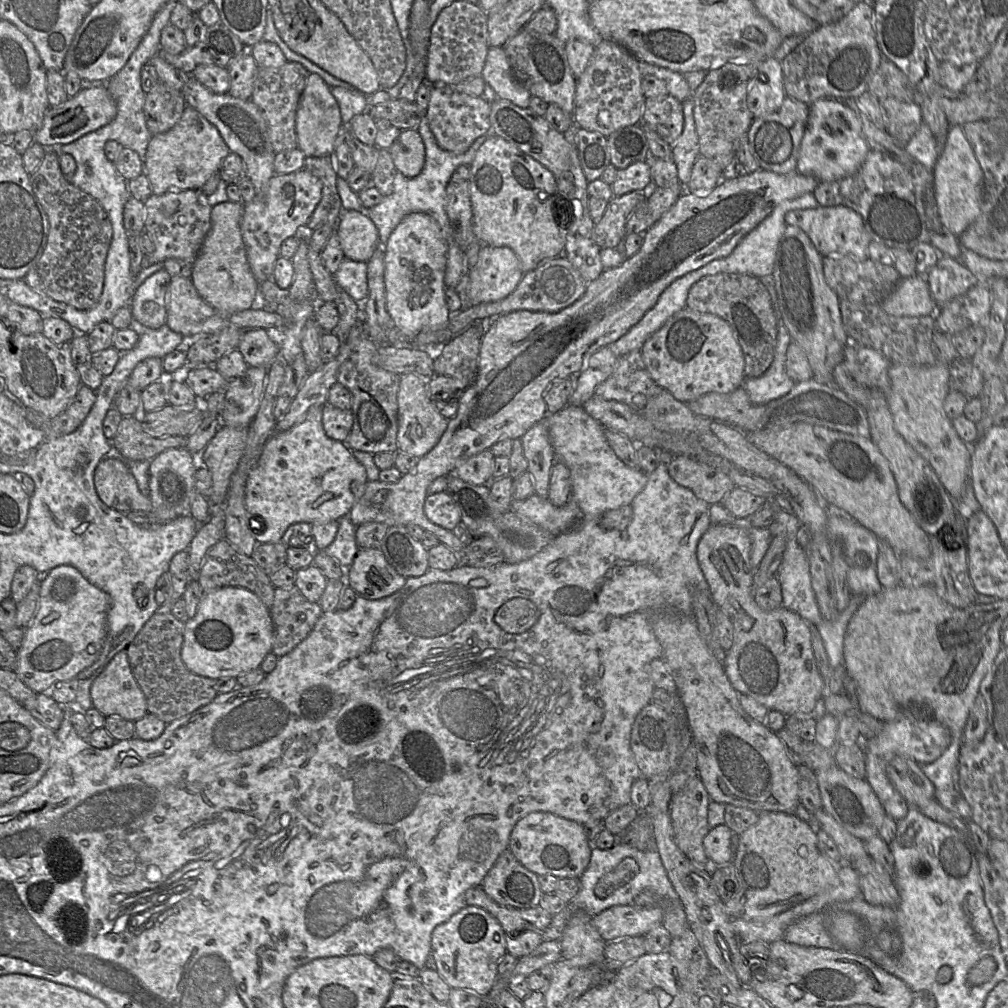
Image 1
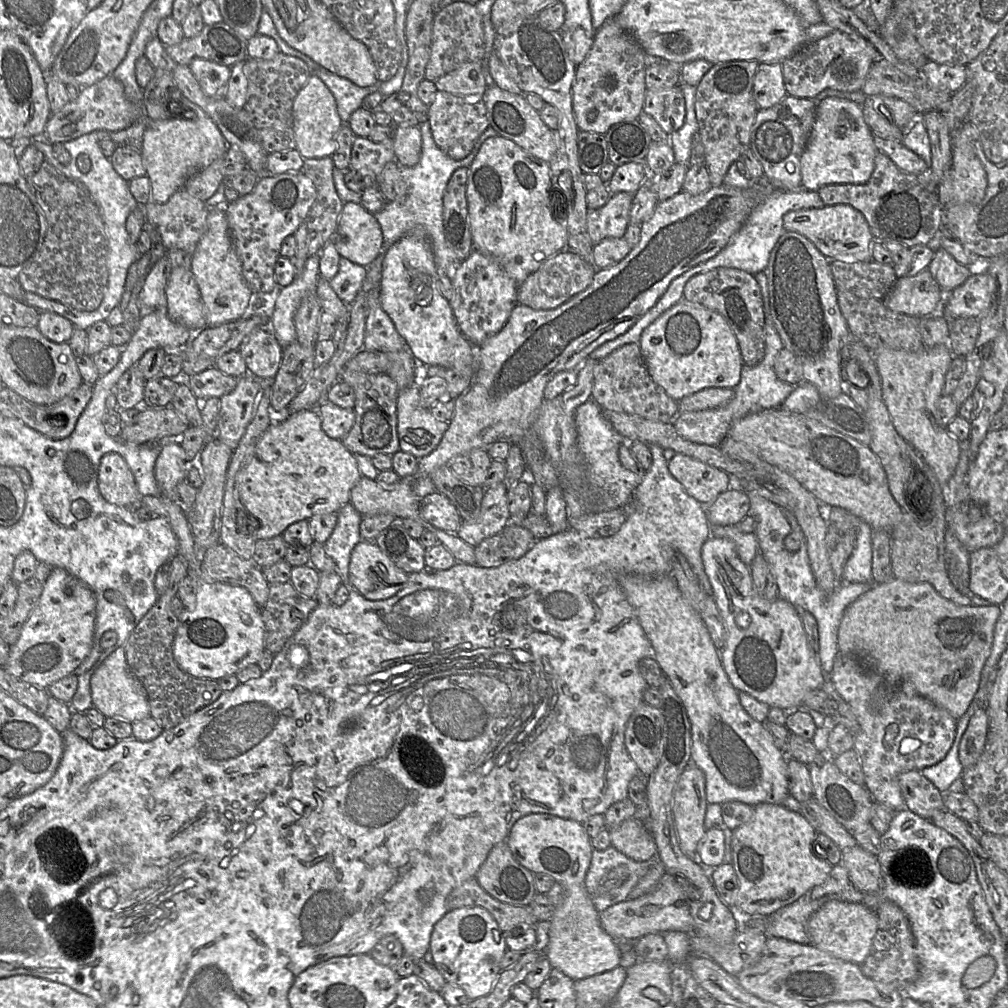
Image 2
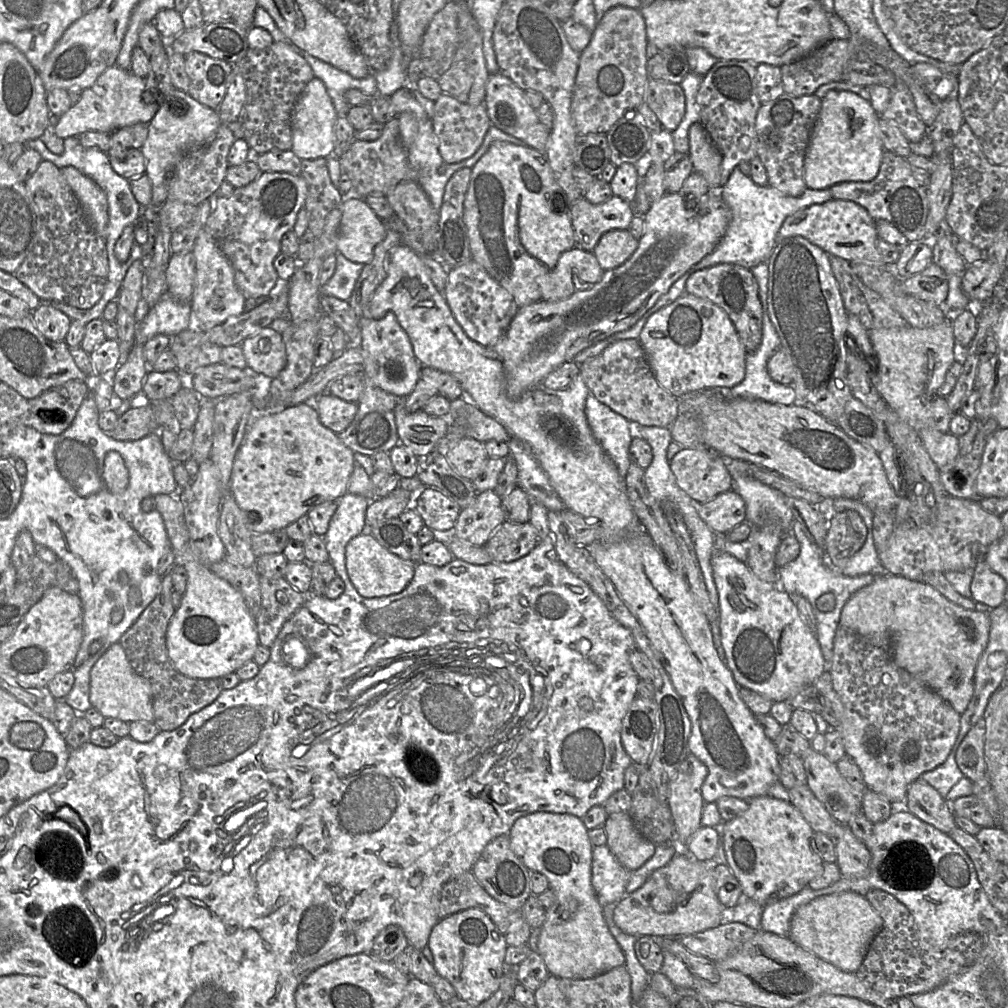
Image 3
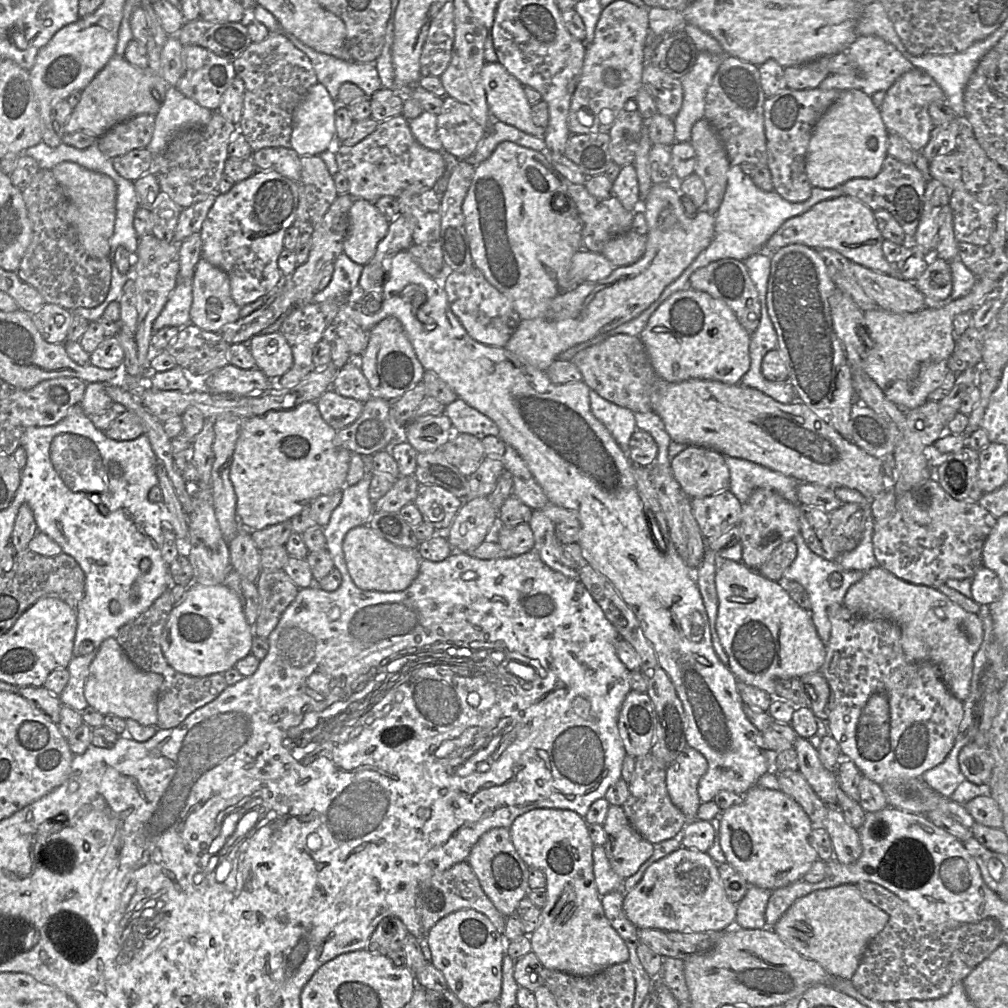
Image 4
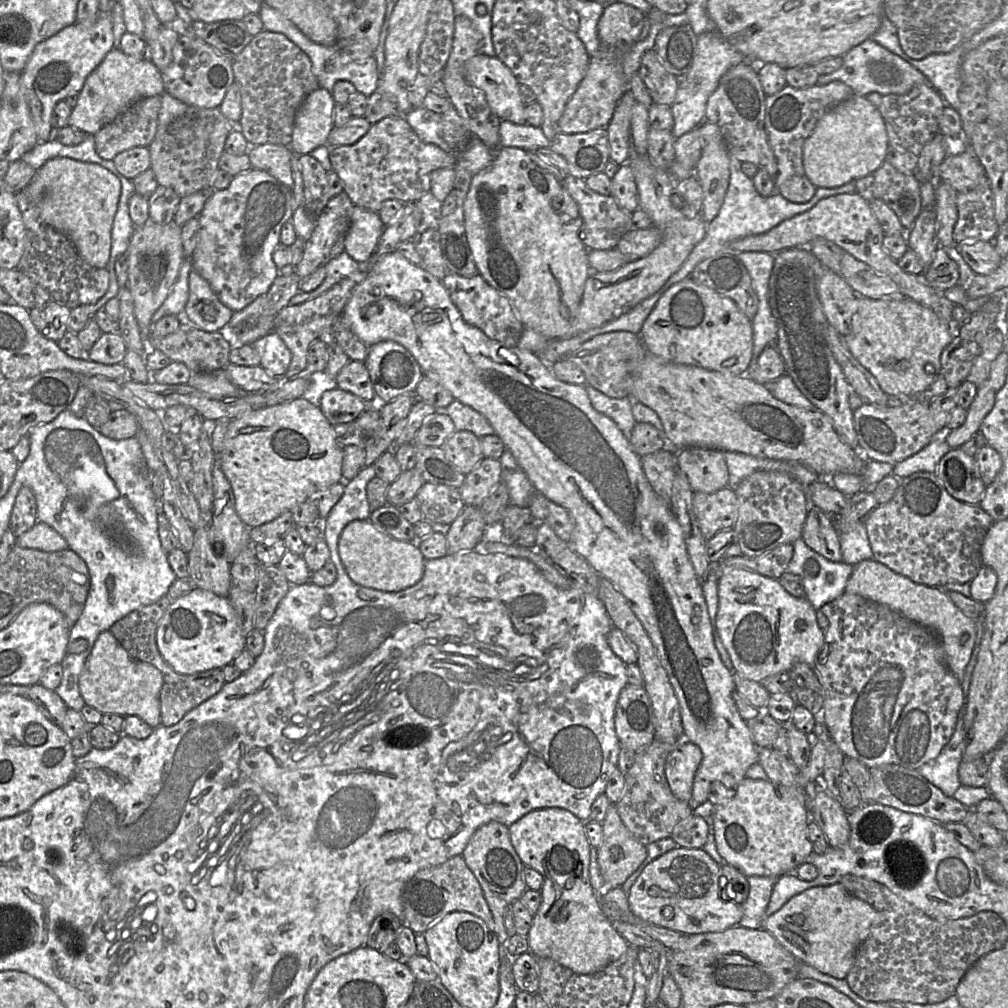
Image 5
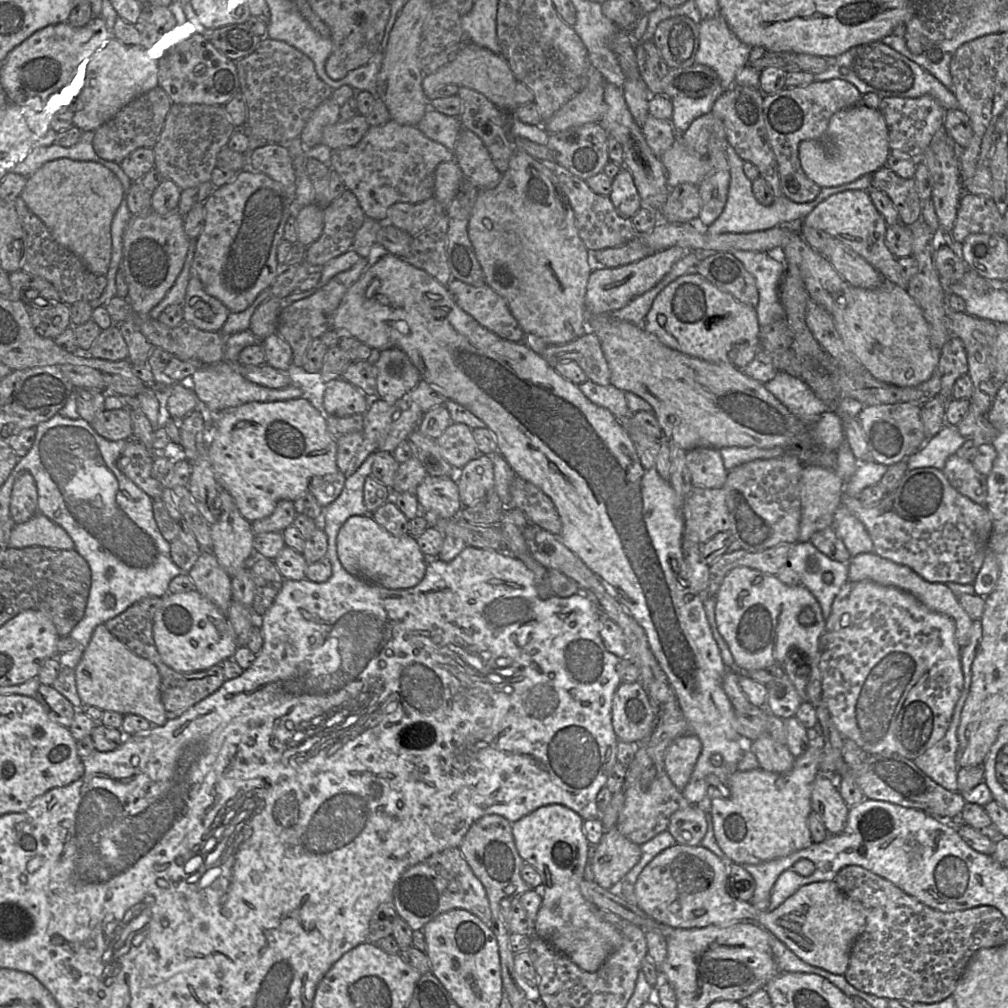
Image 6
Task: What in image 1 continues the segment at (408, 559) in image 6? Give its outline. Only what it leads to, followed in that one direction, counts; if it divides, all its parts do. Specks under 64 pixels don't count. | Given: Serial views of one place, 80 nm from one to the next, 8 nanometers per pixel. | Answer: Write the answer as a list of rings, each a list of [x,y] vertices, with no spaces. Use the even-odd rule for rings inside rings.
[[[379,548],[359,549],[346,569],[346,586],[369,600],[388,597],[399,591],[406,578],[387,562]]]

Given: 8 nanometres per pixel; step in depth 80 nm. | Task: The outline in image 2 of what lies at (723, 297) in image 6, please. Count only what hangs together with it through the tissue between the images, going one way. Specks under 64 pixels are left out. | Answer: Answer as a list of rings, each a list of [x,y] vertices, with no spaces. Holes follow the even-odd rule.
[[[682,299],[642,332],[639,346],[652,380],[677,402],[707,388],[734,389],[740,382],[743,360],[737,339],[719,313],[702,305]]]

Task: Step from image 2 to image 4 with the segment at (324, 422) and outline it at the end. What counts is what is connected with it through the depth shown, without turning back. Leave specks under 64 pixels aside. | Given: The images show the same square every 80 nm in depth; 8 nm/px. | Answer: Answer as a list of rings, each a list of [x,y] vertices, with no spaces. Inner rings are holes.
[[[332,388],[321,395],[316,405],[323,420],[337,431],[351,425],[360,416],[364,406],[362,402],[344,397]]]

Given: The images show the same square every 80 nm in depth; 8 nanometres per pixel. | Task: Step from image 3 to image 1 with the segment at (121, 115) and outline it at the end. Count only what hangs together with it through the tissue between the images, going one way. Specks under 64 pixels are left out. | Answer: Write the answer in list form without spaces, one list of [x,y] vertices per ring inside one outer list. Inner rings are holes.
[[[85,84],[75,96],[69,97],[65,103],[47,110],[41,127],[35,132],[35,142],[46,149],[58,148],[109,124],[116,115],[117,107],[106,84]]]

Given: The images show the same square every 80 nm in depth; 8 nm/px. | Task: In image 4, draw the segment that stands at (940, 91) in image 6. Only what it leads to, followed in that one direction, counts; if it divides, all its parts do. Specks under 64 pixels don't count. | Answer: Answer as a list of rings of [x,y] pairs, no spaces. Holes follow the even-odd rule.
[[[859,35],[847,48],[846,53],[856,65],[857,74],[830,74],[819,84],[819,89],[838,89],[841,92],[854,89],[871,97],[878,91],[886,92],[901,75],[914,68],[892,44],[874,35]]]

